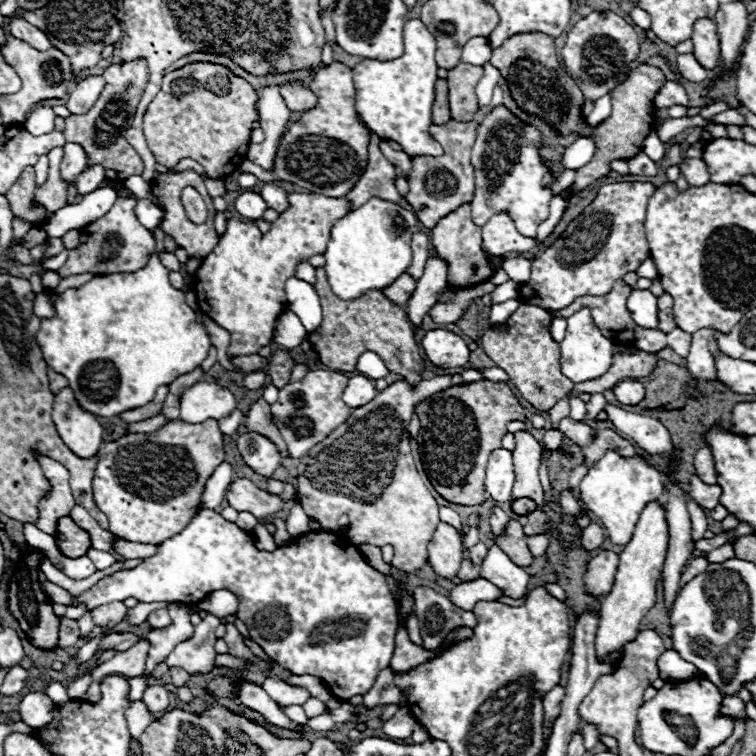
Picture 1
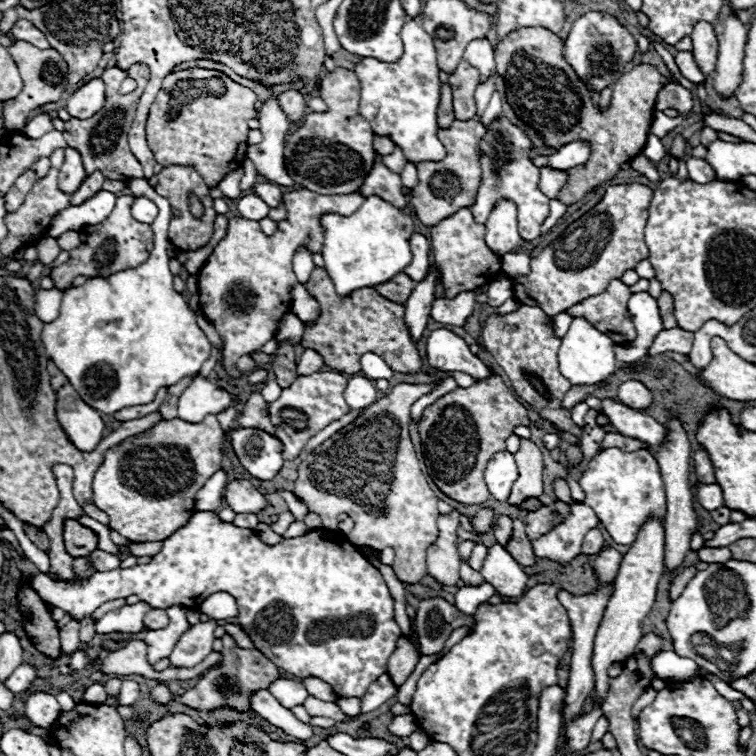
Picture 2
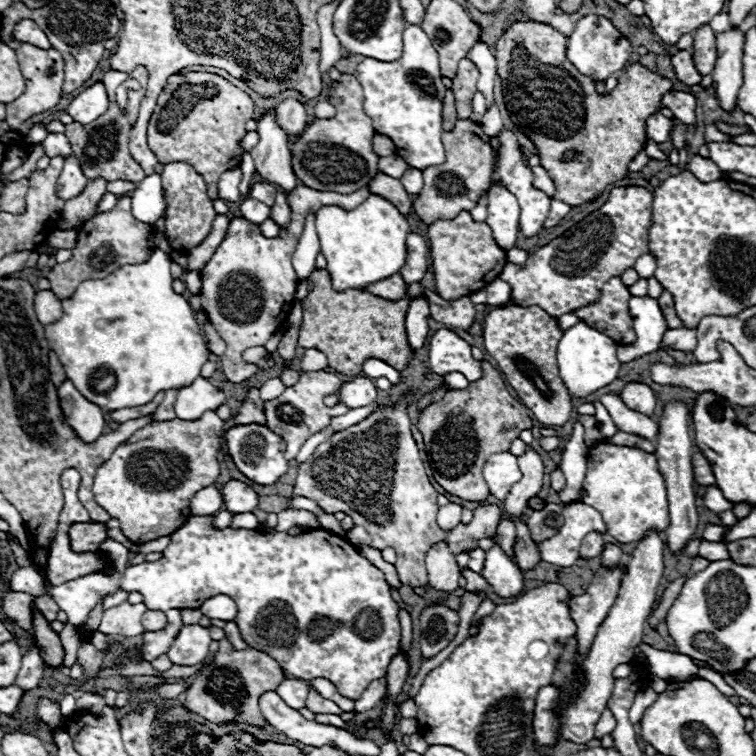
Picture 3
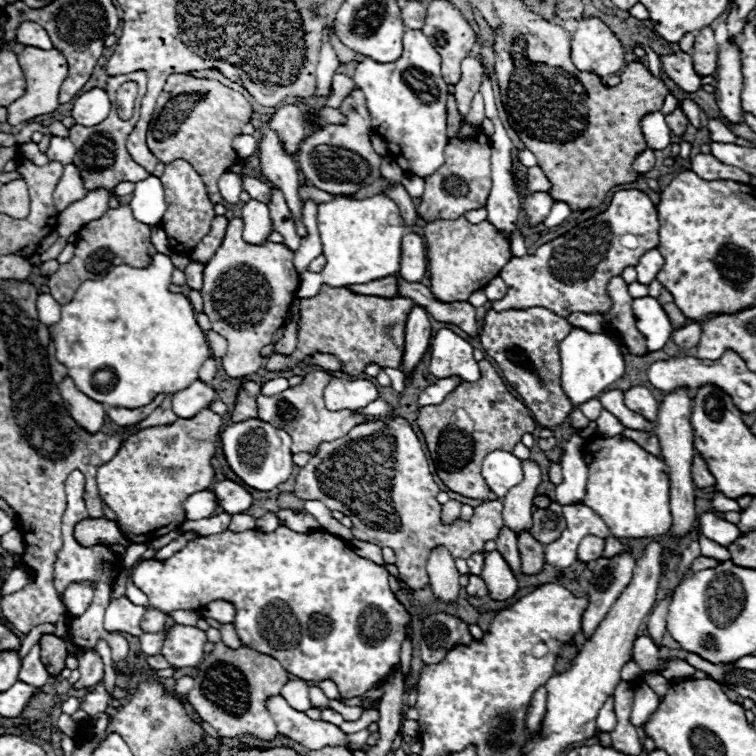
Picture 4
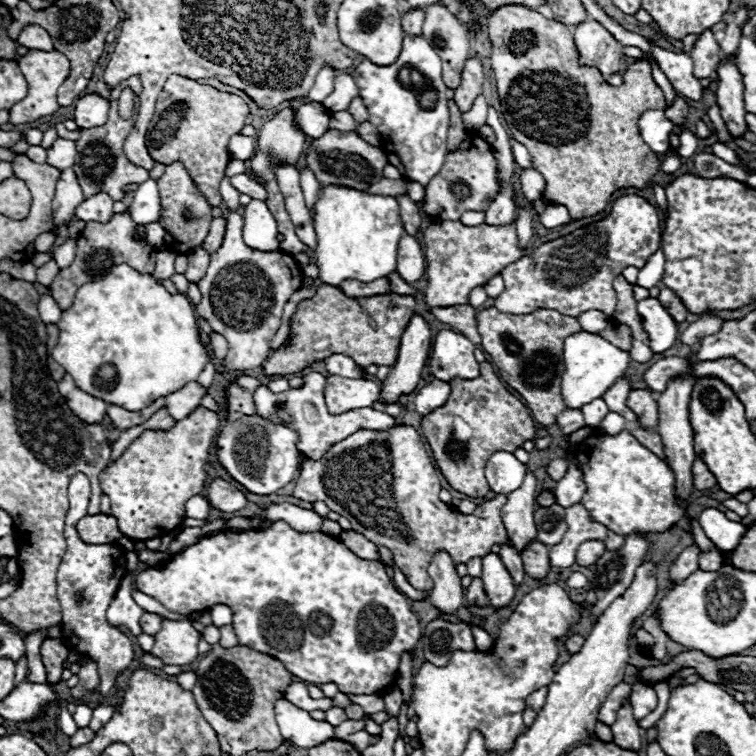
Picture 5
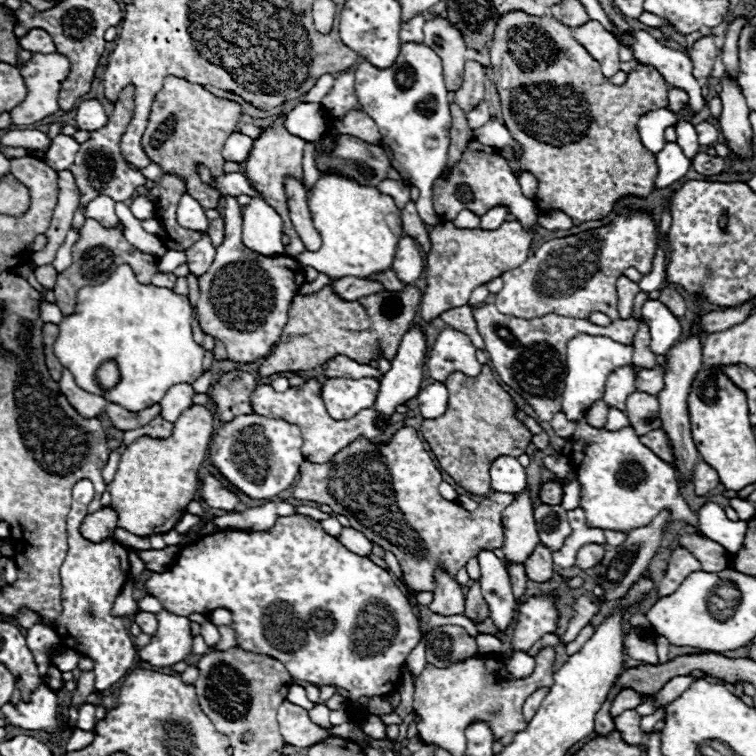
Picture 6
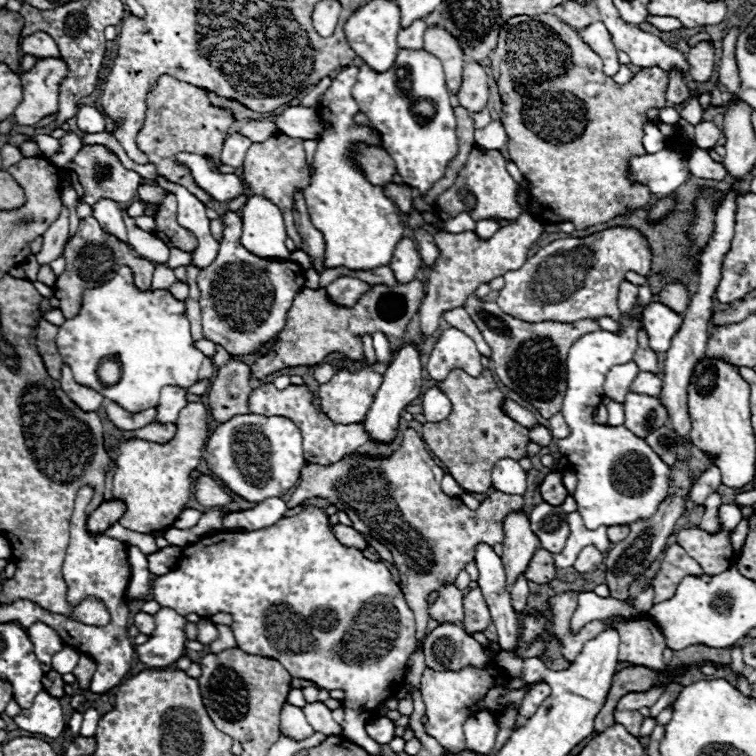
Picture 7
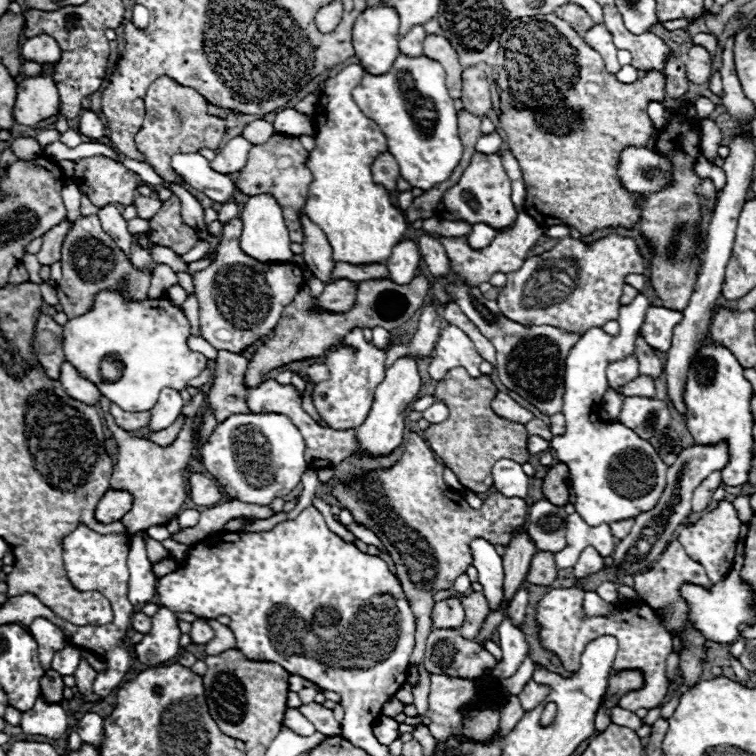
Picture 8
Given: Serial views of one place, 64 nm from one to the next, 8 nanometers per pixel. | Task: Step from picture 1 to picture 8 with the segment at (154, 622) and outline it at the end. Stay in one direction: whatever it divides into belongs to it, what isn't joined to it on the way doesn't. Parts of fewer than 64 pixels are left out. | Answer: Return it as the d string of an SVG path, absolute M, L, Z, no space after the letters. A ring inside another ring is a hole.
M136 612L136 614L132 616L132 628L134 628L136 632L146 634L146 632L152 628L152 618L146 616L146 614L142 614L142 612Z

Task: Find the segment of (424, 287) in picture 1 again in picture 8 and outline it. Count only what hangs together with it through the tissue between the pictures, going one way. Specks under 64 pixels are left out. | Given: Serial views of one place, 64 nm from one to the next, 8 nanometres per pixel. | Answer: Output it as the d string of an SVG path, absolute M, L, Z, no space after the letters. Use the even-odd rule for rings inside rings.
M398 358L392 366L388 366L384 380L376 388L370 416L364 420L362 426L356 428L356 434L354 434L358 440L356 452L368 454L368 456L386 456L386 454L394 452L402 444L406 410L408 410L410 402L416 400L418 390L420 390L420 374L418 374L418 366L412 358Z

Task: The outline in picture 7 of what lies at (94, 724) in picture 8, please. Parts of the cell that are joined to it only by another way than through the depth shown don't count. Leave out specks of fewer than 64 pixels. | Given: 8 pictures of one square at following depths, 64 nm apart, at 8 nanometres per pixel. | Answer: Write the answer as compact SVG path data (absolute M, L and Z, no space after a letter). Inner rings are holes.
M88 708L84 712L84 718L82 718L80 734L86 736L86 738L94 738L96 736L96 728L98 728L98 720L100 720L100 714L94 708Z

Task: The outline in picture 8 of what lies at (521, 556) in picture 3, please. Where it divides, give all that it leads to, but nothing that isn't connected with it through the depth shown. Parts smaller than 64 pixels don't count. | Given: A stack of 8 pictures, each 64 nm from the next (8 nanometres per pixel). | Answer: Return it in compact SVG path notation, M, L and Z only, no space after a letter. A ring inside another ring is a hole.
M536 552L536 556L532 558L530 570L526 574L526 582L530 584L538 584L538 586L548 586L556 580L558 570L554 564L554 554L550 552Z

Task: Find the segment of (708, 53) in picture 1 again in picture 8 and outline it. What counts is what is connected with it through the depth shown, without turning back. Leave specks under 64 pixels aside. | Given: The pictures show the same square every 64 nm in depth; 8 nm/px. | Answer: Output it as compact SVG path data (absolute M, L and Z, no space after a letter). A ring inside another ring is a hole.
M694 46L688 52L688 60L686 60L688 80L694 84L704 84L704 82L708 82L710 74L712 74L712 62L710 62L708 50L702 46Z

